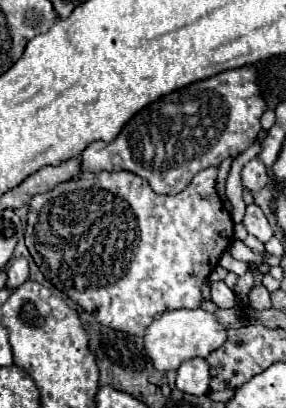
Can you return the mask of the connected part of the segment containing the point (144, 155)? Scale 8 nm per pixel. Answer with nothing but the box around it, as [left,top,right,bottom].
[79,68,267,194]

